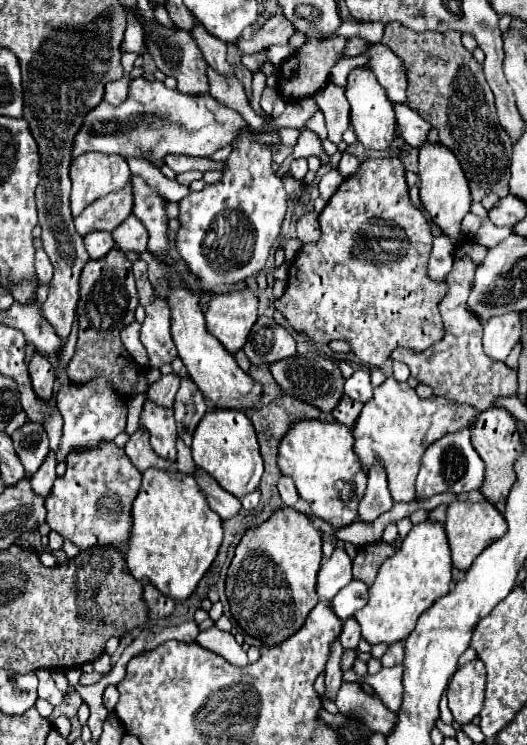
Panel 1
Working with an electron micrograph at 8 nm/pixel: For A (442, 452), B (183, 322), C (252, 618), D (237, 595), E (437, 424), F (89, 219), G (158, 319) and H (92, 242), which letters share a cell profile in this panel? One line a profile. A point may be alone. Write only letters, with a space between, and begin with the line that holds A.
A
B
C D
E
F
G
H

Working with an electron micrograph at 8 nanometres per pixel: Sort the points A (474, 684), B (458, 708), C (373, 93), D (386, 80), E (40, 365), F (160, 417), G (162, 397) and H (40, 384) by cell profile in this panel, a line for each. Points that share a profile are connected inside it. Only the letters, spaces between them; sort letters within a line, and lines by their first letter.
A B
C
D
E H
F
G

